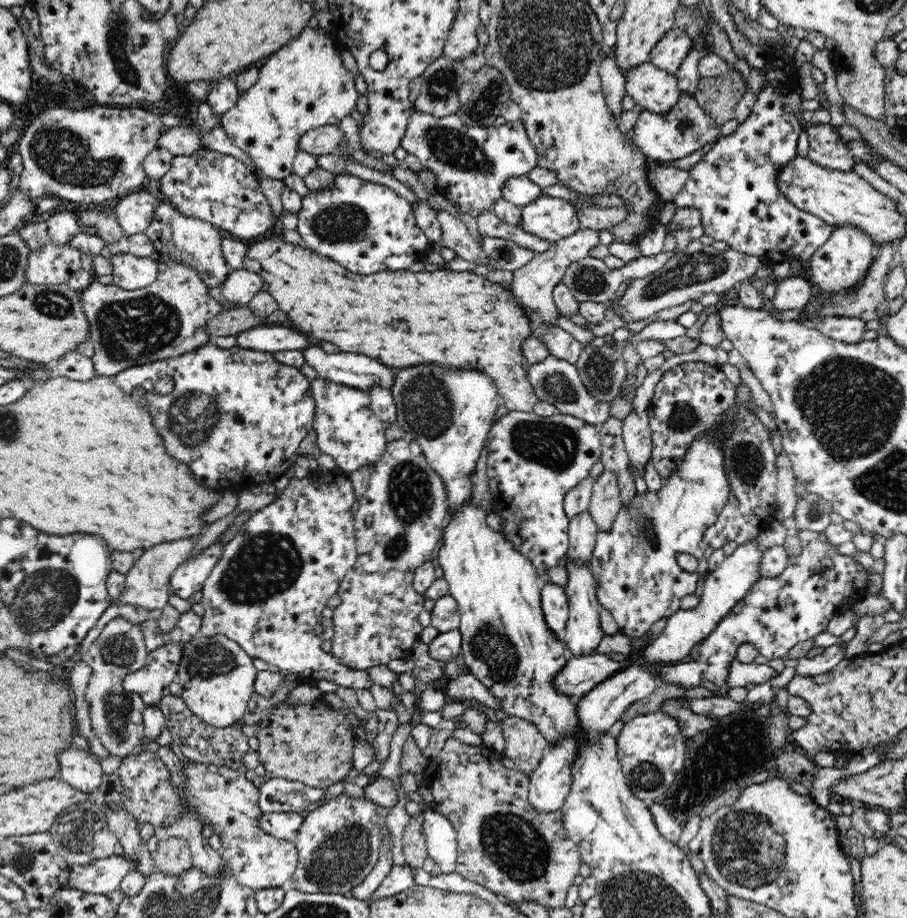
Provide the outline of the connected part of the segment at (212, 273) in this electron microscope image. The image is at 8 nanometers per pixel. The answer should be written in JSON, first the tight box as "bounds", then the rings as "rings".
{"bounds":[142,202,229,287],"rings":[[[158,202],[150,225],[142,232],[151,241],[156,262],[174,260],[195,270],[208,287],[220,287],[229,269],[221,248],[222,232],[196,217],[184,216],[172,204]]]}

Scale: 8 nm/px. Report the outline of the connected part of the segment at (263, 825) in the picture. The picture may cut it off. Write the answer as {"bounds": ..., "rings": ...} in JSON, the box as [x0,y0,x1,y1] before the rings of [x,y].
{"bounds":[258,812,302,843],"rings":[[[266,812],[258,818],[258,827],[269,836],[295,843],[302,816],[295,812]]]}

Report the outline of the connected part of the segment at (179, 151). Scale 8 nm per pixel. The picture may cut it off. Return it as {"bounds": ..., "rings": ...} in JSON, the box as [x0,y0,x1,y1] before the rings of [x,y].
{"bounds":[157,125,204,156],"rings":[[[184,125],[166,128],[157,146],[167,148],[174,156],[190,156],[204,148],[200,133]]]}

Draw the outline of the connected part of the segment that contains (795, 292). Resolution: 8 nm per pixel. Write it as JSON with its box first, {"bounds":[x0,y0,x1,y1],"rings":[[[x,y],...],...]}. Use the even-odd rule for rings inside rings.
{"bounds":[771,276,815,310],"rings":[[[789,276],[777,281],[776,294],[771,299],[776,310],[800,310],[811,302],[815,287],[808,278]]]}

